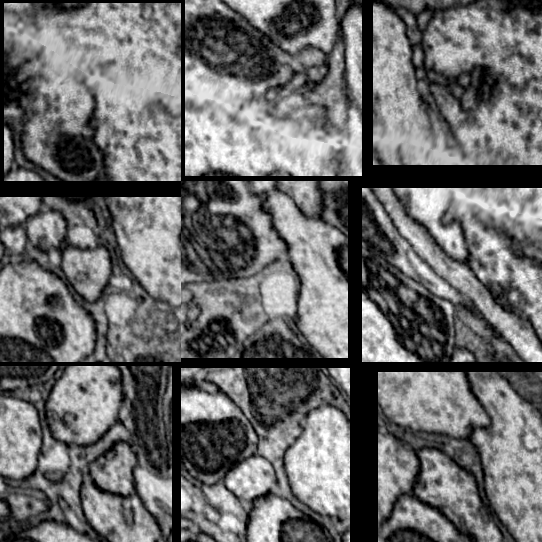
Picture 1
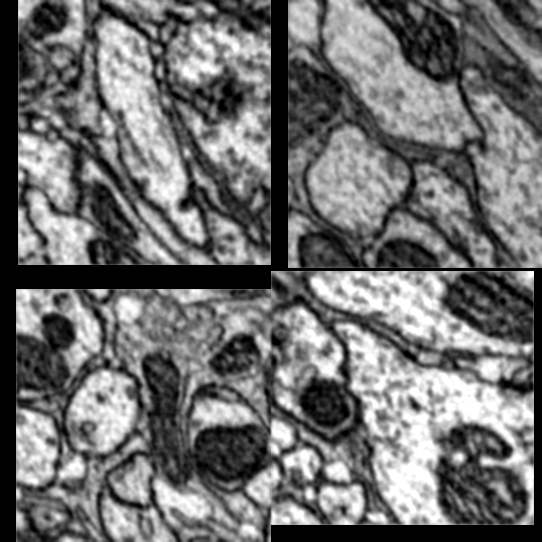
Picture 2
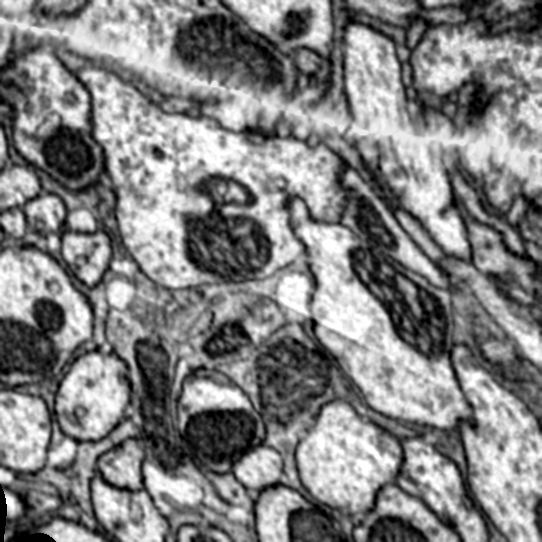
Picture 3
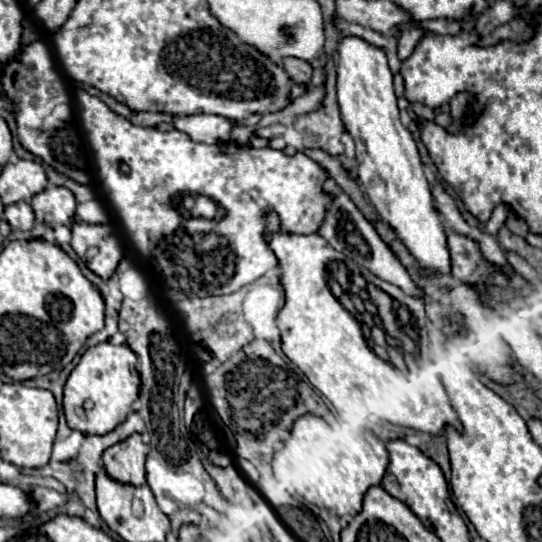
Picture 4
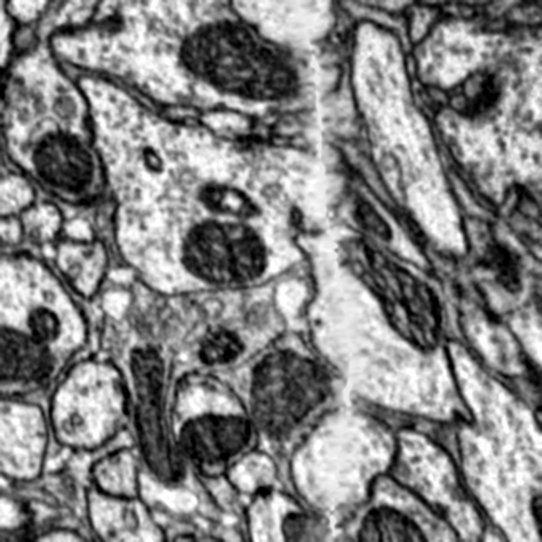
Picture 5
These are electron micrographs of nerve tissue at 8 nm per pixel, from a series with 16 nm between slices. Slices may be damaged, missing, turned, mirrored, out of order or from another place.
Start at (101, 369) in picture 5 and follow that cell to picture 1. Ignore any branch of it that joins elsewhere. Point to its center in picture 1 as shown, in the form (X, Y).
(85, 402)

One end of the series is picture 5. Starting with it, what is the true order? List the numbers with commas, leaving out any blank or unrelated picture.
5, 4, 3, 2, 1

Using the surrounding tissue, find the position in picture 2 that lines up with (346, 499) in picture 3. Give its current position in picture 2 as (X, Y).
(356, 223)

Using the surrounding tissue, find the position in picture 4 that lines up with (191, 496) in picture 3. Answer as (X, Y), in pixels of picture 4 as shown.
(192, 493)

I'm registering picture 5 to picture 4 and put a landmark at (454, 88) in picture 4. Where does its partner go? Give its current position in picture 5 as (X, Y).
(467, 70)

